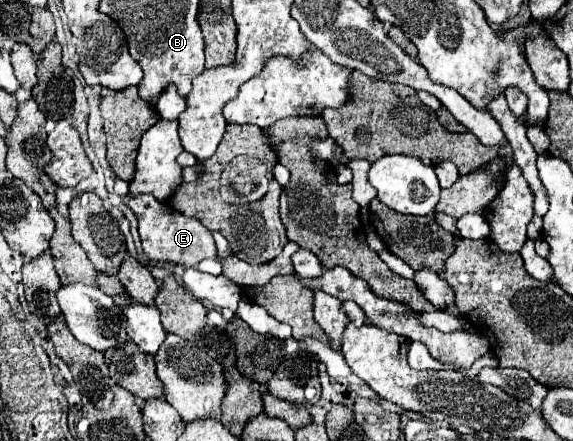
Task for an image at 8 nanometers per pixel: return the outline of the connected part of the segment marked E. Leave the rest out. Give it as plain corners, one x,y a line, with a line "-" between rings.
125,196
125,204
135,212
139,220
139,236
145,254
157,262
175,262
183,266
197,266
203,258
217,258
213,234
195,218
187,218
175,212
167,204
159,204
153,196

